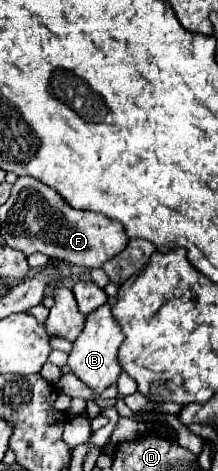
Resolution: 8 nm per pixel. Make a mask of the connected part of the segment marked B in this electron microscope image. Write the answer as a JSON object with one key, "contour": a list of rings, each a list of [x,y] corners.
{"contour":[[[104,305],[104,307],[96,309],[94,313],[90,313],[86,317],[84,331],[74,341],[74,349],[68,357],[68,367],[86,387],[90,387],[96,393],[102,393],[104,389],[114,385],[118,381],[120,373],[122,373],[122,367],[116,361],[116,353],[118,353],[118,347],[120,347],[122,339],[124,339],[124,335],[120,331],[120,325],[114,321],[114,317],[110,313],[110,305]]]}

